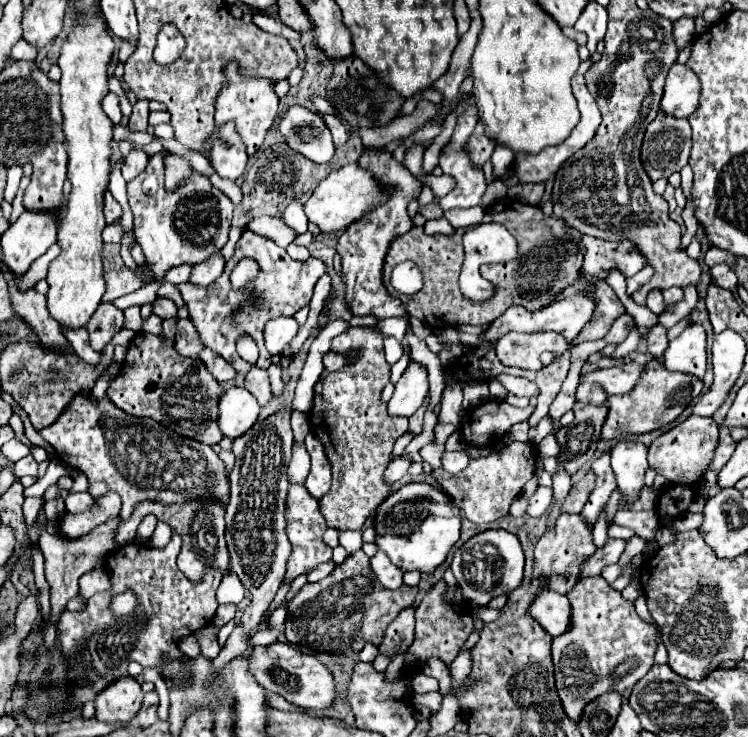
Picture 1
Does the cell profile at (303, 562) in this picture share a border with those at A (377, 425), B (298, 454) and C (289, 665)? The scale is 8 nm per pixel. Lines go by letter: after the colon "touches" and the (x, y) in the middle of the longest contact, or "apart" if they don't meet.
A: touches (323, 514)
B: touches (296, 482)
C: apart

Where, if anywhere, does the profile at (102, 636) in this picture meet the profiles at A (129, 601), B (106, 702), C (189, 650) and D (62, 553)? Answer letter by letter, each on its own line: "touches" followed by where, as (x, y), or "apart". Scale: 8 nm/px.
A: touches (121, 593)
B: touches (110, 685)
C: touches (179, 641)
D: touches (59, 618)

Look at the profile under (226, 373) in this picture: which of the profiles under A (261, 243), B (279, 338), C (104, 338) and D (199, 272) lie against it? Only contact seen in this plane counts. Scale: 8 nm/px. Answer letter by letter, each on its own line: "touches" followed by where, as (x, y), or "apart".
A: touches (221, 357)
B: apart
C: apart
D: apart

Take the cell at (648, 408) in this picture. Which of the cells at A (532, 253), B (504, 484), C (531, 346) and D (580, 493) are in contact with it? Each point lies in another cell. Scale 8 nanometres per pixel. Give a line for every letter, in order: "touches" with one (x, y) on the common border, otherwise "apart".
A: apart
B: apart
C: apart
D: apart

